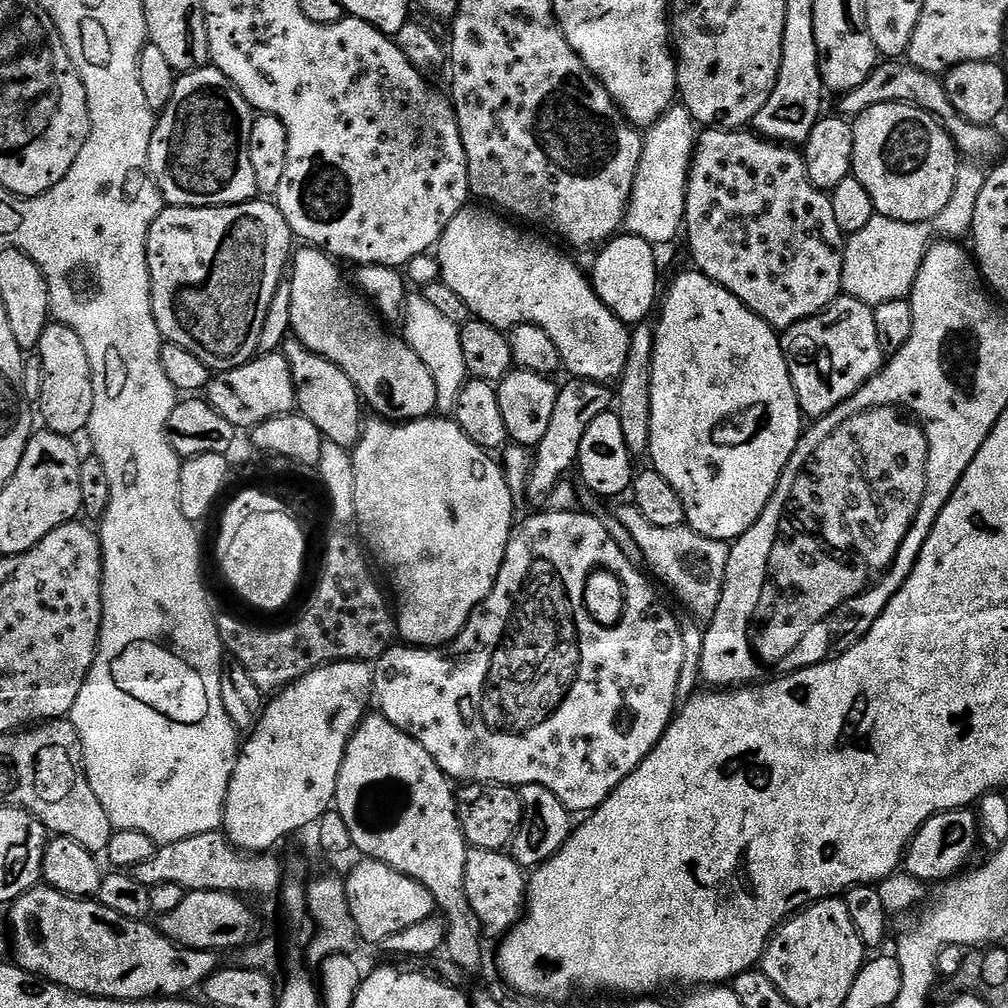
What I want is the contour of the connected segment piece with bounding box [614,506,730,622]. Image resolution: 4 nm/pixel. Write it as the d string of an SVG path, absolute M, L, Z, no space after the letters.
M627 507L616 508L614 514L638 542L646 568L648 564L647 571L680 599L681 606L692 615L689 617L693 621L712 620L726 582L726 566L730 562L729 541L706 538L687 526L653 526L636 507Z

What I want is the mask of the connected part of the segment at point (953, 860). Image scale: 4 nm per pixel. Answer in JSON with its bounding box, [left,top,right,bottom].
[903,808,978,882]

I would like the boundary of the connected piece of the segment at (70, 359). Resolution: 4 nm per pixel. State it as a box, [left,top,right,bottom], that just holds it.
[38,322,94,437]

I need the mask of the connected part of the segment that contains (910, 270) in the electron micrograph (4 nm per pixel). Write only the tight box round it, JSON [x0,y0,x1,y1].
[842,162,985,305]

